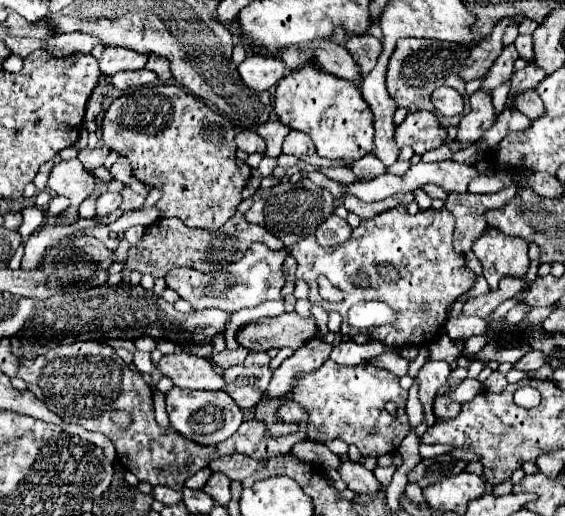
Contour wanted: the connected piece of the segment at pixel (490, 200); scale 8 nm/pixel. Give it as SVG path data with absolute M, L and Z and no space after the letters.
M530 172L518 174L510 188L502 188L500 192L494 192L494 194L470 194L470 192L464 192L464 194L458 194L458 196L448 196L444 200L446 208L456 218L454 250L456 250L456 254L464 256L466 266L476 276L482 274L482 264L480 264L480 260L476 260L476 256L472 252L472 244L484 234L484 230L488 226L486 220L484 220L484 212L490 210L490 208L498 208L504 202L512 199L512 196L516 194L516 188L518 188L516 184L520 182L520 178L524 174L530 174Z

